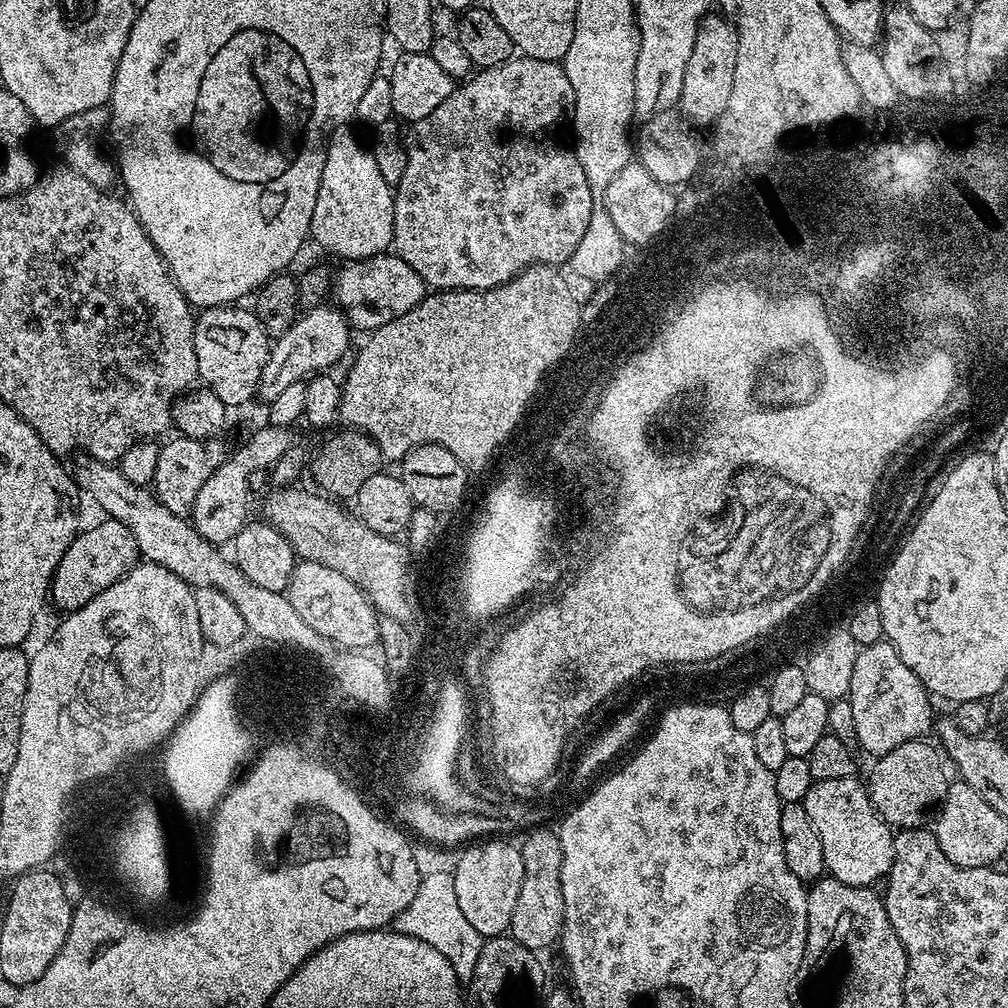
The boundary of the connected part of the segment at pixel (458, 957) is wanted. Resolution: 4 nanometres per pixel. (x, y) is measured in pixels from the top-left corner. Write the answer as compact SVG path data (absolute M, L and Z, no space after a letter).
M446 870L446 872L423 875L420 890L413 898L414 901L408 906L406 914L402 914L397 919L397 925L393 931L416 937L426 942L428 946L433 946L434 950L438 950L447 961L451 962L456 976L462 982L469 981L477 965L485 937L478 934L478 930L463 917L458 898L455 897L452 872Z

